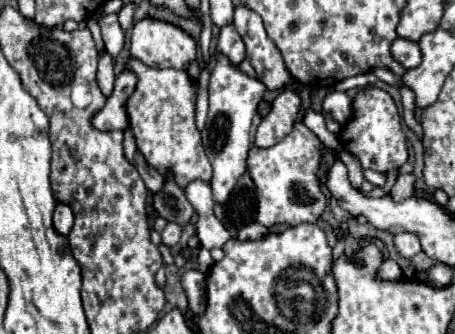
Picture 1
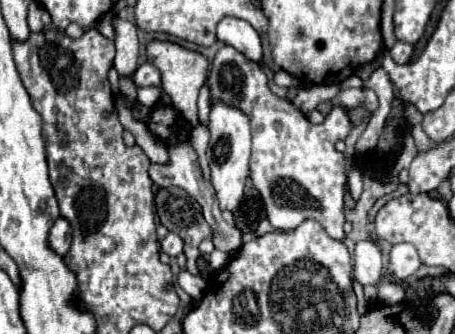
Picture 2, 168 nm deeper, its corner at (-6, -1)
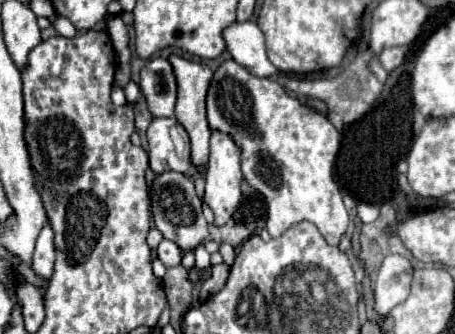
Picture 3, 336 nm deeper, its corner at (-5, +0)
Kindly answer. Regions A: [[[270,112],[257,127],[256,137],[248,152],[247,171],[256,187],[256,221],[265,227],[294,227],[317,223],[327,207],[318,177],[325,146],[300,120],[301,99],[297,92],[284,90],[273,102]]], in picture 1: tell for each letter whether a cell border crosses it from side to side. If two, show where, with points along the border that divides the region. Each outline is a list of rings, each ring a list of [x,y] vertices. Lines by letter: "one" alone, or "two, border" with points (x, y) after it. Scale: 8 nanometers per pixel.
A: two, border (297, 119), (291, 129), (273, 145), (267, 148), (252, 146)

